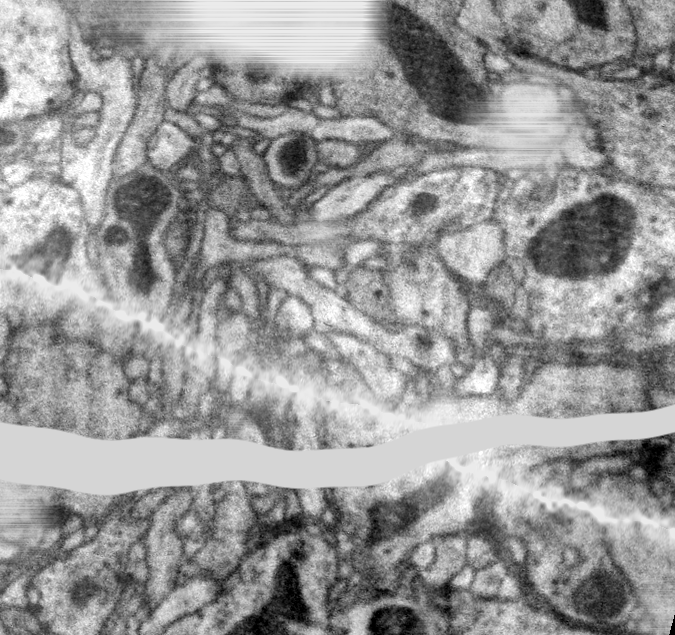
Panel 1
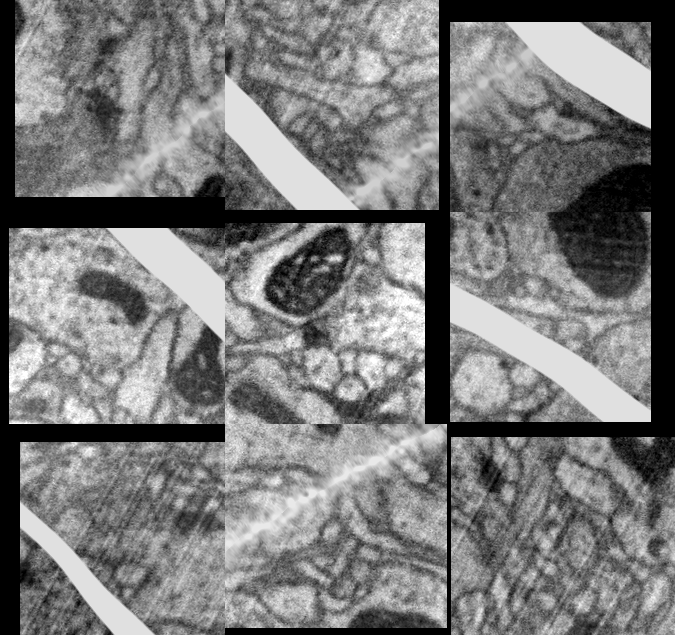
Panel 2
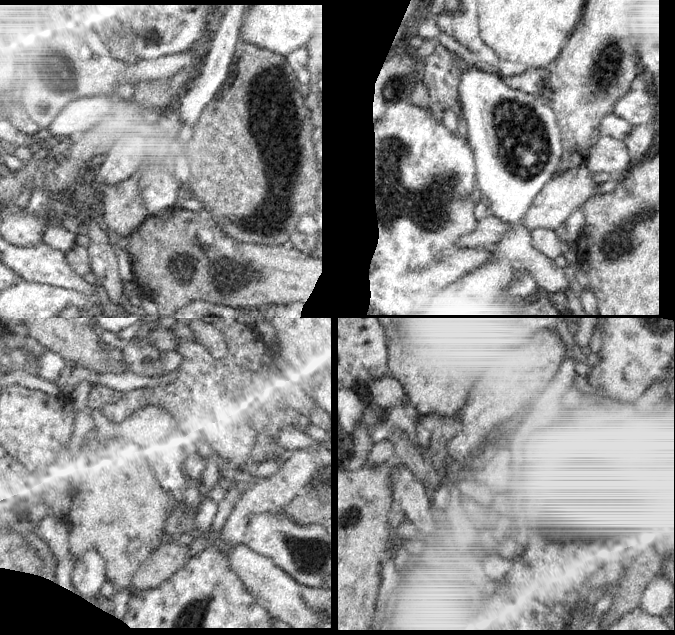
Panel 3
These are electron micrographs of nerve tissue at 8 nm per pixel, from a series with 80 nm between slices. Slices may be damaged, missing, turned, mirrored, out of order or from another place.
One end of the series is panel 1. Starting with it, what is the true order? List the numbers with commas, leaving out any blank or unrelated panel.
1, 2, 3

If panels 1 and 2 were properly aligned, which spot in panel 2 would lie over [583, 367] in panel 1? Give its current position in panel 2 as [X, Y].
[432, 551]

